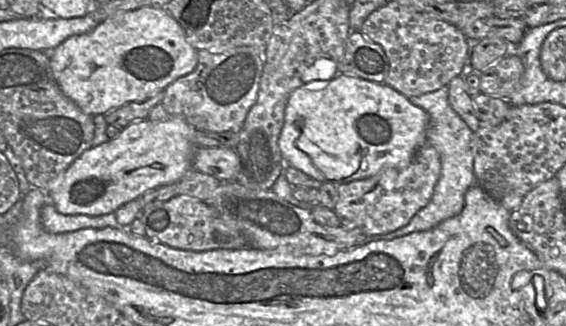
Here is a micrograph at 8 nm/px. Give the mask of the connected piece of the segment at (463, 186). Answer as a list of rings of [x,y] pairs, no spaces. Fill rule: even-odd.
[[[445,85],[435,91],[407,98],[413,105],[425,110],[429,116],[426,128],[426,142],[433,145],[440,155],[440,177],[428,204],[421,208],[406,225],[389,233],[369,236],[366,242],[391,240],[413,232],[434,228],[443,220],[458,215],[464,207],[466,191],[478,184],[474,173],[476,133],[470,129],[467,123],[451,107],[449,102],[449,87]]]

